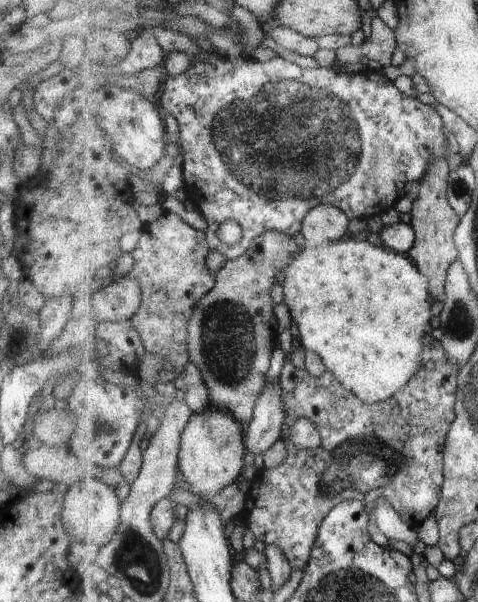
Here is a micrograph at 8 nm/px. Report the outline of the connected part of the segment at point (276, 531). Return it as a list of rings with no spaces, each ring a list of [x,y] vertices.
[[[433,335],[425,339],[423,357],[425,363],[409,387],[404,387],[391,401],[377,405],[357,399],[357,394],[341,383],[329,369],[320,376],[314,376],[306,367],[300,368],[293,364],[291,359],[287,361],[287,365],[283,365],[281,383],[286,391],[284,400],[289,409],[289,417],[303,417],[316,423],[324,440],[315,449],[302,448],[292,440],[292,431],[288,426],[282,435],[288,456],[278,468],[264,469],[257,473],[246,494],[243,512],[256,539],[263,541],[267,547],[282,547],[294,568],[306,571],[312,561],[312,551],[324,519],[344,501],[361,499],[363,503],[370,505],[374,499],[386,498],[412,528],[421,525],[438,509],[446,480],[444,449],[458,416],[456,405],[462,365],[448,356],[445,346]]]

